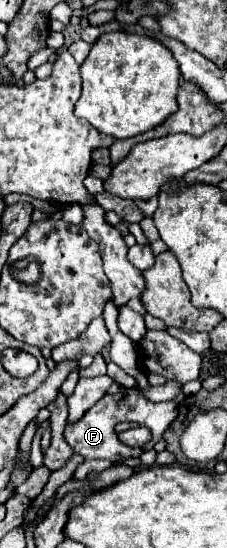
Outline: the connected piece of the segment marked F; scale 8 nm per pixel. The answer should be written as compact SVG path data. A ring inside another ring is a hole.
M121 387L114 396L106 394L104 398L100 398L78 422L68 422L62 436L76 450L76 454L80 454L84 460L102 458L102 460L110 460L112 464L120 464L120 460L138 458L142 452L152 450L154 444L168 430L170 422L174 420L176 408L178 408L178 402L174 402L174 400L170 400L170 402L150 402L137 388ZM116 418L118 418L118 422L138 422L138 424L148 426L152 430L152 440L144 448L130 448L126 444L122 444L114 434Z

